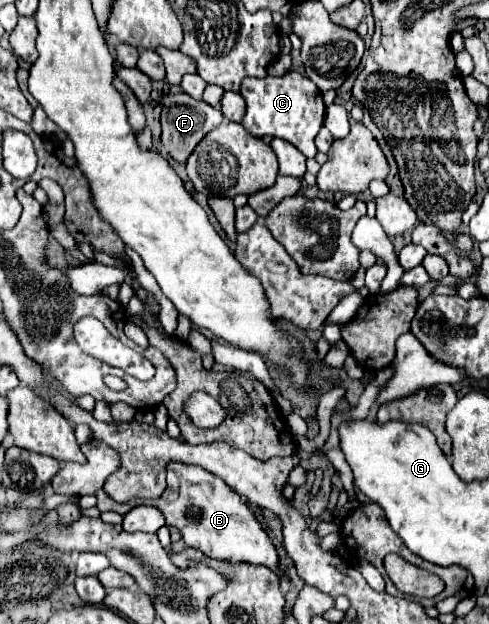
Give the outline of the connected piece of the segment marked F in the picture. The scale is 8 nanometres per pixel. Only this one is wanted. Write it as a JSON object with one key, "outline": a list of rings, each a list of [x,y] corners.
{"outline":[[[180,92],[174,96],[166,96],[164,100],[164,108],[162,108],[162,144],[168,150],[168,154],[174,160],[186,162],[186,158],[192,154],[192,150],[196,148],[196,144],[216,126],[220,126],[224,122],[224,116],[218,108],[206,104],[204,100],[194,100],[192,96]]]}

